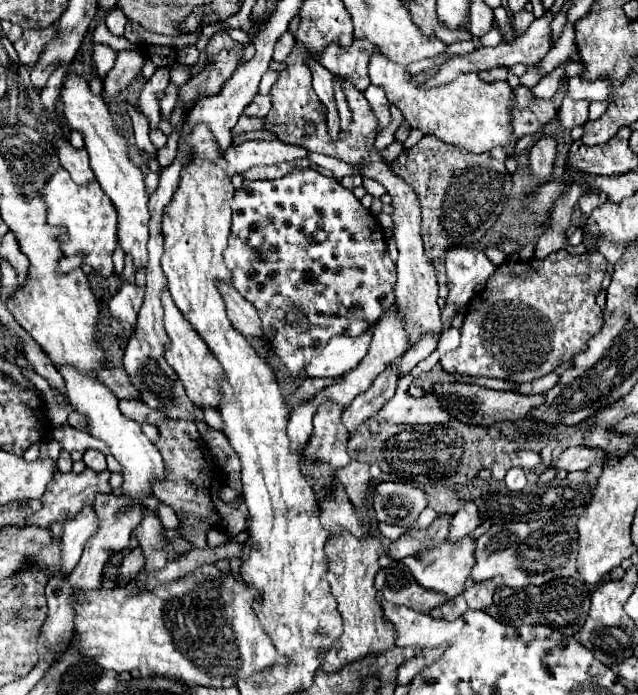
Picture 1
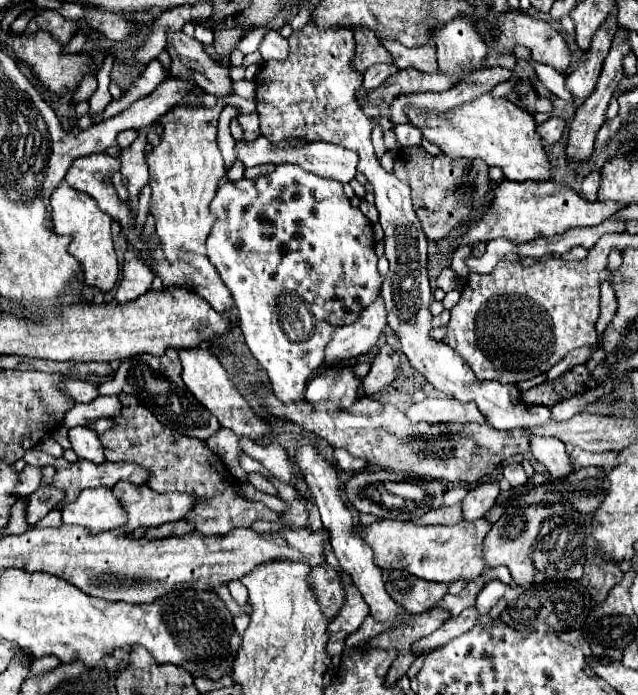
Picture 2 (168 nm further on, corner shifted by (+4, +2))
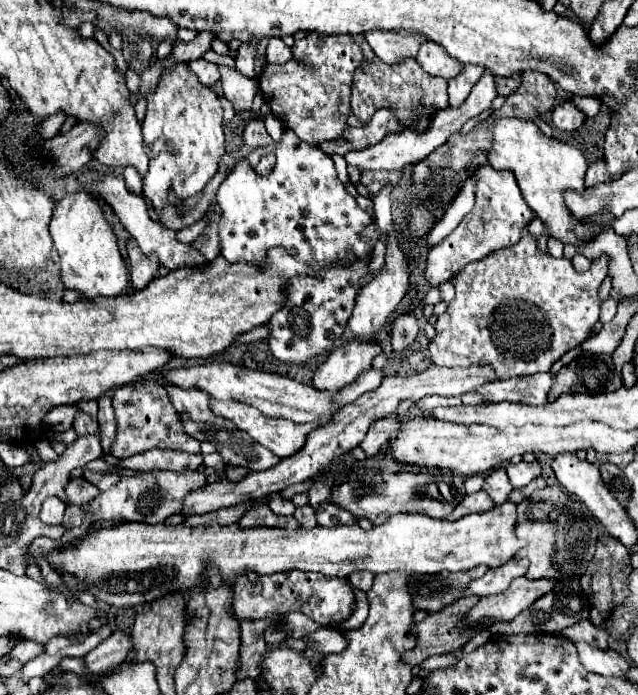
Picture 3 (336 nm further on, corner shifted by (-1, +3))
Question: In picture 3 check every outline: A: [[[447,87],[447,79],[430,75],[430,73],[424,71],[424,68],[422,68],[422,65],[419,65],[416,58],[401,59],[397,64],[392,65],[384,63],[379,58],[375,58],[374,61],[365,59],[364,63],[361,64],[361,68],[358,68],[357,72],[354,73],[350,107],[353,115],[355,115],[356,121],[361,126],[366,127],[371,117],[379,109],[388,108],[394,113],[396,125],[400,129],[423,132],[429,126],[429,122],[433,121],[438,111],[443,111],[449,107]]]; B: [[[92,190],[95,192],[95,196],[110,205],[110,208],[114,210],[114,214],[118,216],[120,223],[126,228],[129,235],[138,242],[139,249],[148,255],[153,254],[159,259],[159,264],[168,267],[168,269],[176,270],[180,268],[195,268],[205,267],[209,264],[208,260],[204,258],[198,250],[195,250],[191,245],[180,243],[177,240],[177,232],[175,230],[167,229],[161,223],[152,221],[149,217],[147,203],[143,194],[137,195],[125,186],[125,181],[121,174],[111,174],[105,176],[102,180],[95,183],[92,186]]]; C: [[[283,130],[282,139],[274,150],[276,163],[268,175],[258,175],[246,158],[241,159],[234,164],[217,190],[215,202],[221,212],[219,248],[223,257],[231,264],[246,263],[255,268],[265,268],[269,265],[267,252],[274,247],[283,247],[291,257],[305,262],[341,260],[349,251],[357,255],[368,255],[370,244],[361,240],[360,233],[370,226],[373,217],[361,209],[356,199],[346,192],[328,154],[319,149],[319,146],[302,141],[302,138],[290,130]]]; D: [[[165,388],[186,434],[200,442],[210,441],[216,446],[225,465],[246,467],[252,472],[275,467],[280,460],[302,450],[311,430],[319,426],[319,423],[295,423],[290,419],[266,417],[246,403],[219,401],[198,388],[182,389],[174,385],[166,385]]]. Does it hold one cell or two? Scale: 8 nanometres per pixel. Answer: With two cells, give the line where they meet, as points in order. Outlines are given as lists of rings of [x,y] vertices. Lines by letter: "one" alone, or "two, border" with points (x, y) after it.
A: one
B: one
C: one
D: two, border (211, 398), (210, 407), (215, 413), (245, 431), (260, 444), (269, 448), (280, 459)

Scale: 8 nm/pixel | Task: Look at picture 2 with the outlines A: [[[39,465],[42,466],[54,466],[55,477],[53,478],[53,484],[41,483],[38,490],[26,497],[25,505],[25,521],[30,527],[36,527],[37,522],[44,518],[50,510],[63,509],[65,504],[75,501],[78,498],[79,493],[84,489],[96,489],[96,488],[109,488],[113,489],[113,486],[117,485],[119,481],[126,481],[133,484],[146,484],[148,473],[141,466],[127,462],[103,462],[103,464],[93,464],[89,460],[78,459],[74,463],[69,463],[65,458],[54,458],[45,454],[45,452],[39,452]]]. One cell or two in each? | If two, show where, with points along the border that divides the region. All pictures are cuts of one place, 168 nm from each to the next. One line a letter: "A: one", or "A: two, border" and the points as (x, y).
A: two, border (52, 484), (62, 494), (55, 505), (56, 508)

